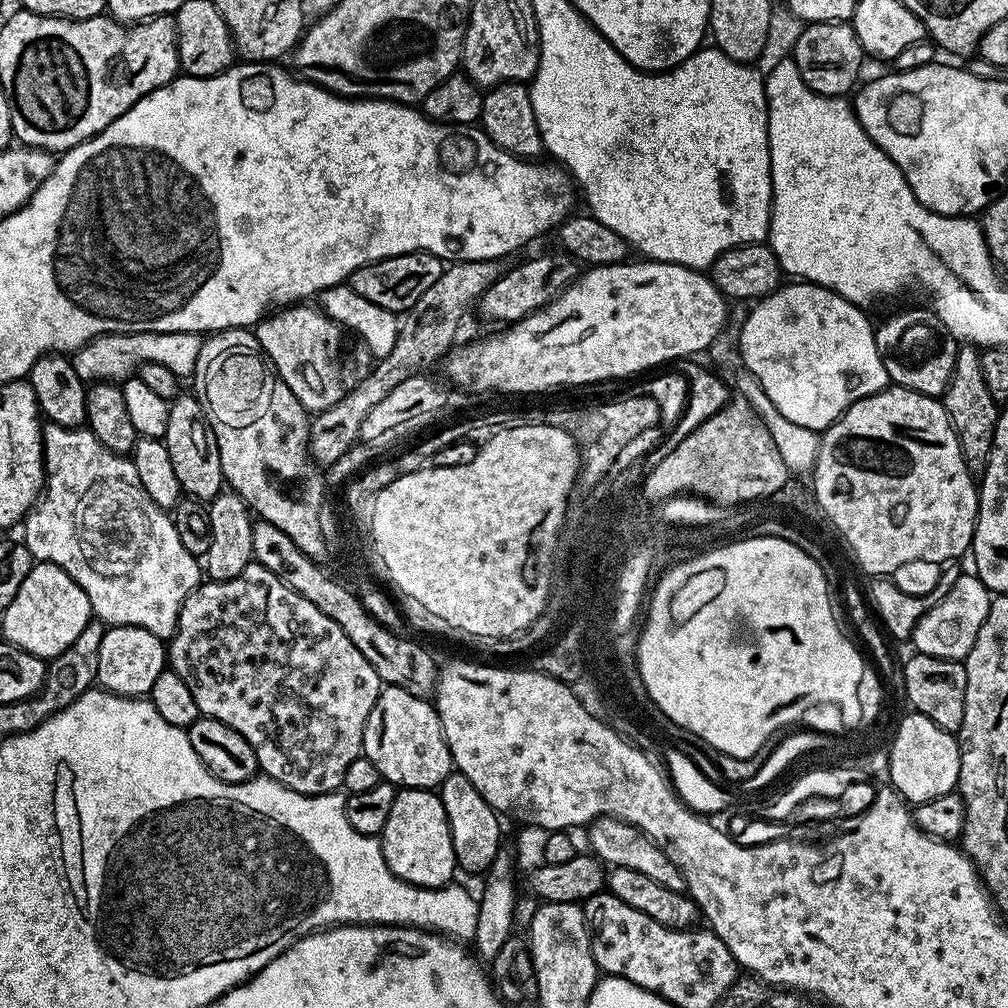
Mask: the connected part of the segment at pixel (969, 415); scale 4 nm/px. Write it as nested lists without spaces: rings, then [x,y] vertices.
[[[957,347],[954,374],[943,394],[942,403],[952,423],[952,429],[956,431],[962,458],[966,462],[969,472],[983,473],[990,458],[994,430],[1000,417],[1001,405],[996,404],[994,398],[990,398],[990,390],[986,390],[986,381],[982,379],[980,352],[975,347]]]

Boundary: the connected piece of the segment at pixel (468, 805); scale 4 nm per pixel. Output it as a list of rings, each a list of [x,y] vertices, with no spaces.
[[[455,770],[440,784],[438,795],[446,810],[457,869],[461,873],[487,873],[496,855],[502,851],[502,844],[500,844],[501,817],[488,805],[486,798],[482,798],[482,794],[472,785],[470,778],[466,778]]]

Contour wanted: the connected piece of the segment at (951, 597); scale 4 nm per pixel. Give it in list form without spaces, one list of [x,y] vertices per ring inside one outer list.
[[[962,574],[950,586],[950,594],[938,602],[923,616],[914,626],[910,637],[915,651],[922,656],[933,656],[934,658],[946,658],[947,660],[963,661],[970,654],[974,642],[978,638],[978,630],[982,630],[982,622],[986,622],[986,614],[990,614],[993,593],[980,581],[975,574]]]

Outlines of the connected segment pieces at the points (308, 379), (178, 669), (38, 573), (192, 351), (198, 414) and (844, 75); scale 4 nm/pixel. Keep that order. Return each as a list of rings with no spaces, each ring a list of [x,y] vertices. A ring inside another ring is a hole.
[[[284,306],[271,314],[265,315],[254,331],[262,350],[272,361],[276,372],[290,386],[294,398],[302,402],[309,413],[315,414],[334,406],[360,380],[360,377],[370,368],[370,355],[366,347],[361,346],[339,322],[332,320],[319,307],[304,308],[308,306]]]
[[[260,563],[248,564],[246,570],[238,574],[238,578],[204,582],[199,588],[195,588],[186,598],[178,614],[176,633],[167,645],[166,656],[170,661],[171,671],[178,673],[182,682],[190,686],[190,694],[194,694],[194,702],[198,702],[201,716],[218,718],[218,722],[226,722],[226,726],[238,730],[238,734],[242,734],[242,738],[250,742],[259,771],[290,790],[300,792],[303,796],[323,796],[325,792],[337,791],[343,785],[346,766],[350,766],[354,758],[362,755],[366,718],[370,718],[370,710],[374,710],[374,702],[379,698],[382,687],[378,674],[346,636],[342,626],[318,610],[314,602],[307,601],[302,594],[296,593],[284,584]]]
[[[36,562],[33,563],[30,574],[26,574],[22,586],[18,586],[14,602],[10,602],[10,606],[6,606],[2,613],[3,639],[15,648],[26,650],[47,662],[70,647],[74,638],[78,638],[78,634],[86,630],[91,619],[93,614],[90,598],[86,598],[82,586],[78,586],[78,582],[74,582],[74,578],[70,578],[70,574],[66,574],[58,566]]]
[[[134,331],[127,334],[98,336],[84,347],[76,349],[71,363],[76,374],[85,382],[124,380],[139,369],[141,364],[163,364],[177,378],[191,377],[196,371],[201,343],[202,336],[198,332]]]
[[[177,395],[168,406],[168,425],[166,434],[162,437],[166,450],[170,450],[170,462],[174,465],[174,474],[180,483],[180,491],[185,497],[201,502],[210,502],[225,487],[222,474],[222,462],[218,454],[218,442],[214,438],[212,429],[208,426],[208,419],[204,413],[203,403],[195,395]]]
[[[831,20],[801,28],[804,29],[801,30],[790,56],[796,61],[798,74],[802,74],[802,82],[806,82],[810,90],[823,96],[847,97],[847,92],[851,93],[857,87],[856,79],[860,76],[860,67],[866,61],[866,53],[858,42],[858,34],[851,23]]]

